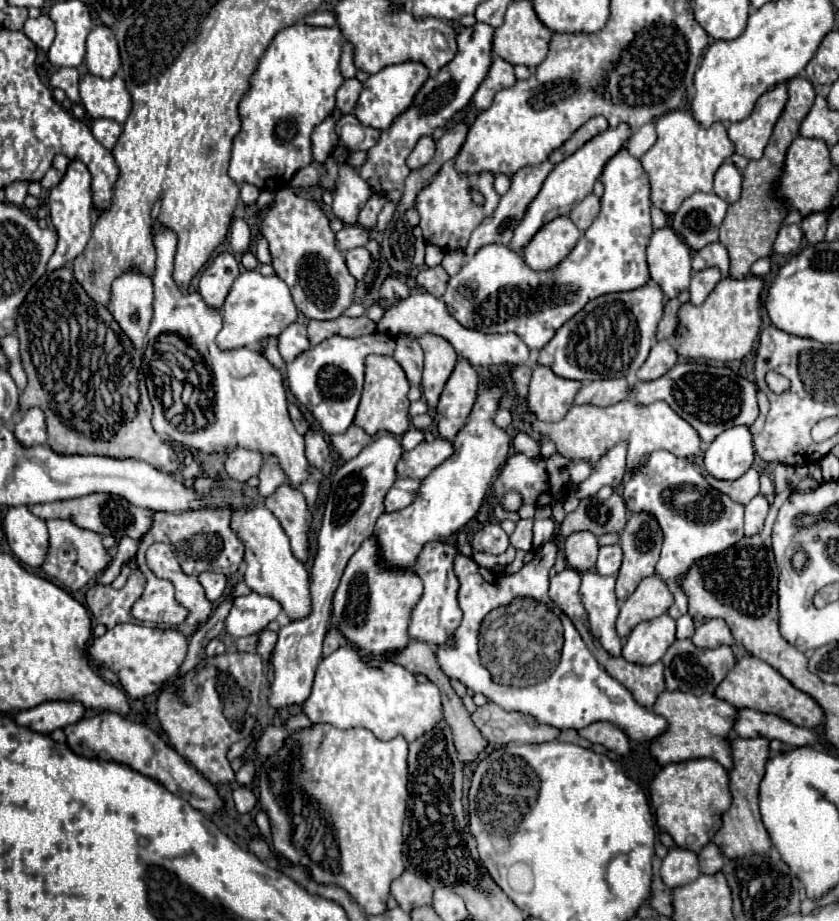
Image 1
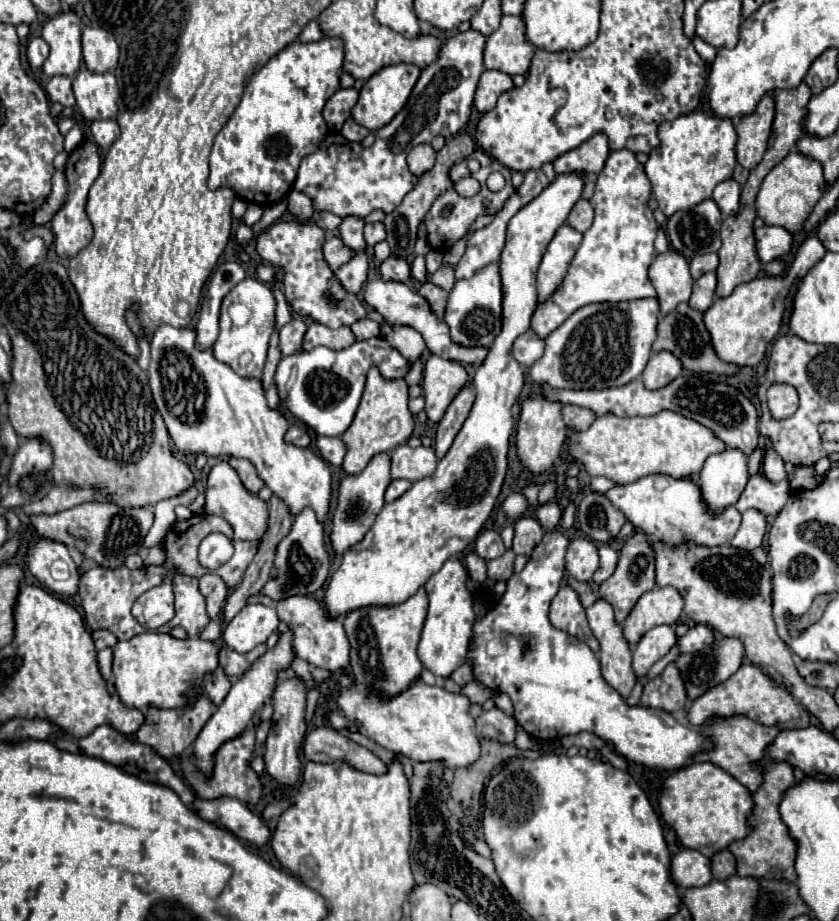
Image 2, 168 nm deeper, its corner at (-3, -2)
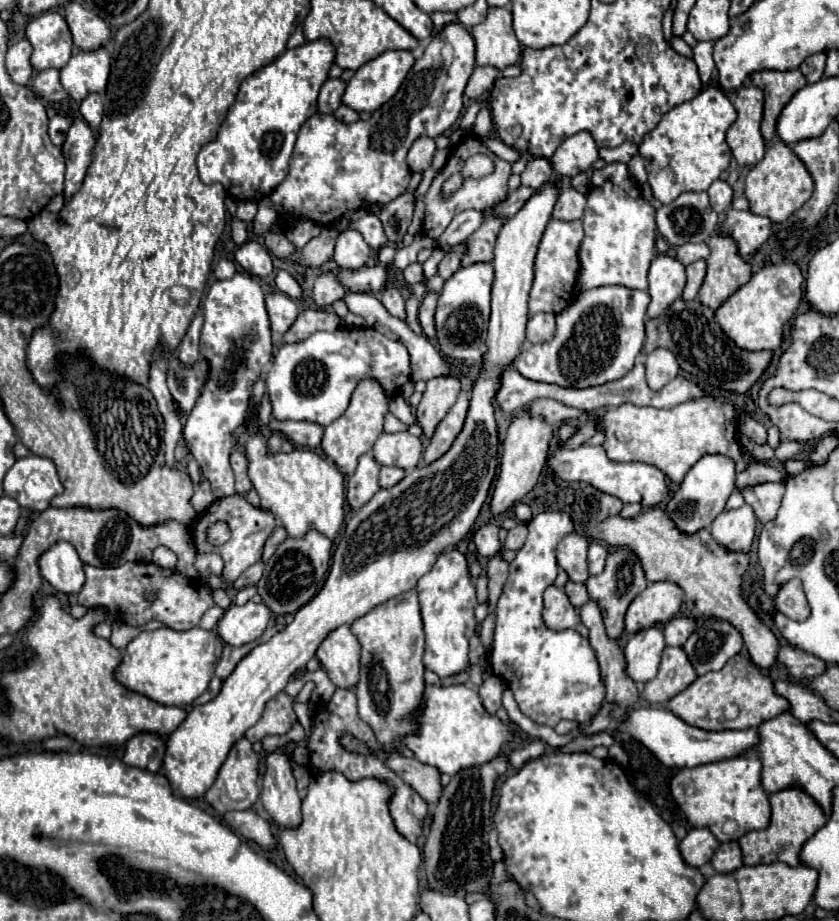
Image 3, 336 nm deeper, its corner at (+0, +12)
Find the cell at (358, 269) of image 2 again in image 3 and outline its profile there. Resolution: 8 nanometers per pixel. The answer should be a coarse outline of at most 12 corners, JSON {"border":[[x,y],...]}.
{"border":[[324,271],[314,283],[314,301],[328,307],[344,297],[336,271]]}

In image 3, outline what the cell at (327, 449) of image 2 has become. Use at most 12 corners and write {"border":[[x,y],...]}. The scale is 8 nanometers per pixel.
{"border":[[276,421],[270,427],[296,445],[318,449],[324,427],[308,421]]}

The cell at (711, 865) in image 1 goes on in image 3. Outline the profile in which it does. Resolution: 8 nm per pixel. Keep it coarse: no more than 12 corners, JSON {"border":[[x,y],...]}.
{"border":[[736,841],[720,843],[712,857],[718,873],[742,867],[742,853]]}

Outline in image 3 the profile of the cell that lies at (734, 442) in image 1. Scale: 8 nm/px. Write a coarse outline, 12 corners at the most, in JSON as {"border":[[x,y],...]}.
{"border":[[704,455],[666,513],[684,531],[708,527],[736,489],[736,463]]}

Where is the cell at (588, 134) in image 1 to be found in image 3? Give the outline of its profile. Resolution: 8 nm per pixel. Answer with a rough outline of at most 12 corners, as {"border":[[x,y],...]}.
{"border":[[590,133],[560,143],[550,163],[558,175],[572,177],[598,161]]}

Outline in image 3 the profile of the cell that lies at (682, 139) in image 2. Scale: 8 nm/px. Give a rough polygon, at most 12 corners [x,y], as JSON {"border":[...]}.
{"border":[[718,87],[670,109],[638,155],[658,201],[730,165],[736,109]]}

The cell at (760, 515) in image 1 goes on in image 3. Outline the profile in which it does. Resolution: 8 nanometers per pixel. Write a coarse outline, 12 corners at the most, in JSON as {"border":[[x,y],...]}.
{"border":[[750,505],[722,511],[710,525],[714,539],[748,551],[756,515]]}

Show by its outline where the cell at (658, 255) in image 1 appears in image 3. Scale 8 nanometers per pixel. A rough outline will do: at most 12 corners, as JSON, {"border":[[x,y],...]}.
{"border":[[656,255],[648,271],[648,315],[658,317],[686,285],[686,267]]}

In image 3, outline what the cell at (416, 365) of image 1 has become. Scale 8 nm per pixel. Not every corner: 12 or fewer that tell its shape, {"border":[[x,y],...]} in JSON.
{"border":[[386,287],[382,305],[398,319],[406,319],[406,307],[396,287]]}

